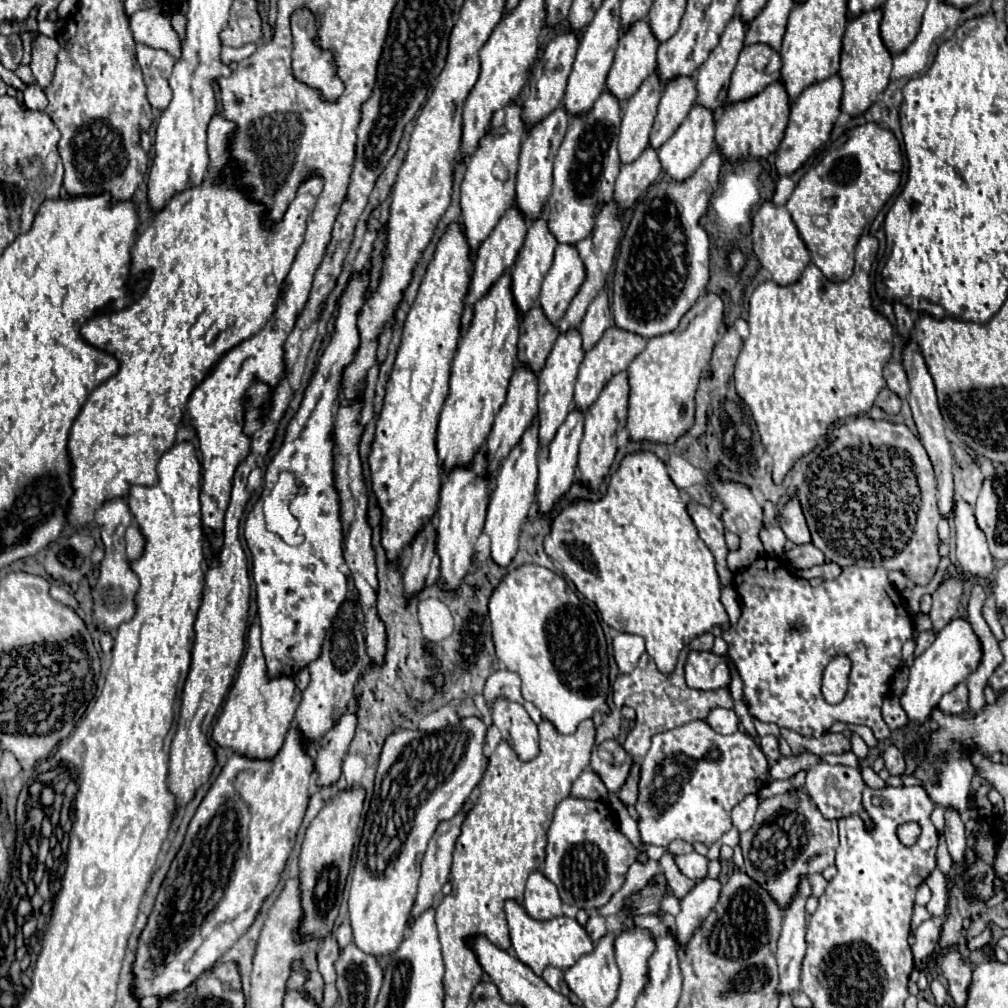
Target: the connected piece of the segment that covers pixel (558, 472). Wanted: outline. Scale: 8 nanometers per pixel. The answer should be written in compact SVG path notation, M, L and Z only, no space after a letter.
M570 412L566 422L558 428L556 438L548 446L544 446L538 454L538 494L536 496L538 496L538 514L540 516L548 516L574 482L578 444L582 440L582 426L584 426L584 414Z

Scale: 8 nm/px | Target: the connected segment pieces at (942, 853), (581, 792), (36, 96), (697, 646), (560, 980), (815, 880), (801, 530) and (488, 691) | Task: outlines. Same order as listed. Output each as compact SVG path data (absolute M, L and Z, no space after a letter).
M943 833L939 836L938 856L936 856L936 860L938 860L938 870L944 872L944 874L948 874L950 868L952 868L952 858L950 858L948 848L946 848L946 840L944 840Z
M584 770L580 774L580 778L572 784L572 792L570 796L576 798L584 798L584 800L608 800L608 792L604 788L604 784L598 780L598 776L590 770Z
M30 84L24 90L24 104L32 110L44 110L48 106L48 98L38 84Z
M702 634L700 638L696 638L696 640L692 640L692 642L690 642L688 650L708 652L708 650L712 650L712 644L714 644L714 638L712 638L712 634Z
M548 966L548 968L544 970L544 974L542 974L542 980L544 980L552 990L556 990L556 992L560 992L560 994L564 994L564 996L570 996L570 988L568 988L568 984L564 982L564 972L562 972L562 970Z
M812 874L812 876L808 878L808 882L810 882L810 886L812 886L812 896L814 896L814 898L820 898L822 892L824 892L824 888L826 888L826 880L822 878L822 874Z
M788 500L788 504L780 512L780 528L792 540L794 544L808 544L810 542L810 530L806 526L802 508L796 500Z
M496 670L486 680L484 698L486 698L486 706L490 710L492 710L492 704L494 704L496 698L506 698L506 700L522 704L524 698L520 694L520 678L518 678L518 674L508 672L508 670Z

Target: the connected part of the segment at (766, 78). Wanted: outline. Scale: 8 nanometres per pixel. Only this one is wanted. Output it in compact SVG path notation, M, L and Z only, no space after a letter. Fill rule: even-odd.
M754 44L754 46L744 48L740 52L738 64L732 72L732 82L728 86L728 96L726 96L724 104L736 104L736 100L748 100L748 96L756 96L756 92L760 92L760 88L766 88L768 84L778 82L780 66L782 66L782 60L780 60L778 52L772 50L770 46ZM756 54L764 54L768 58L764 72L758 72L754 68Z

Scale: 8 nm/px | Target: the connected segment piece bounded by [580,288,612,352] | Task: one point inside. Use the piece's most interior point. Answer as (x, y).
(598, 319)

